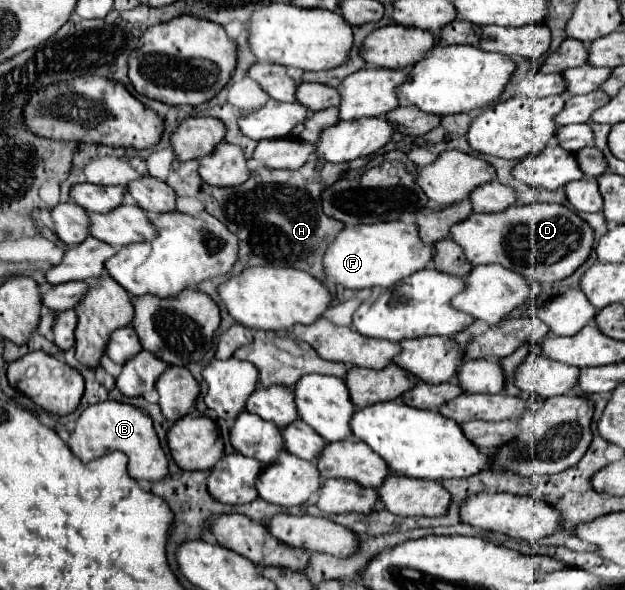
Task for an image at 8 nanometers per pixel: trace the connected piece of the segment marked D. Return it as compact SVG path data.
M533 202L511 206L499 214L471 214L451 228L451 240L463 248L473 266L501 264L529 280L537 278L545 284L571 276L589 258L595 234L575 210L563 204Z

